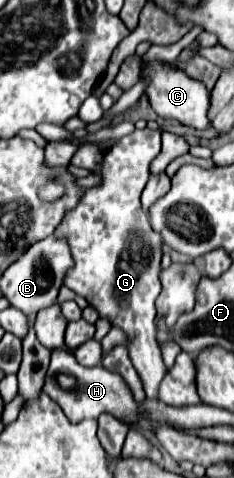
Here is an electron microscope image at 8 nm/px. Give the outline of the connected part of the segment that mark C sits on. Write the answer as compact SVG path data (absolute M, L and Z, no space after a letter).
M153 62L149 68L143 70L141 76L151 76L151 84L147 88L149 102L153 110L163 116L163 118L175 118L183 126L191 126L195 130L209 130L211 120L209 120L209 90L205 88L203 82L193 80L185 76L179 68L169 68L161 62Z

